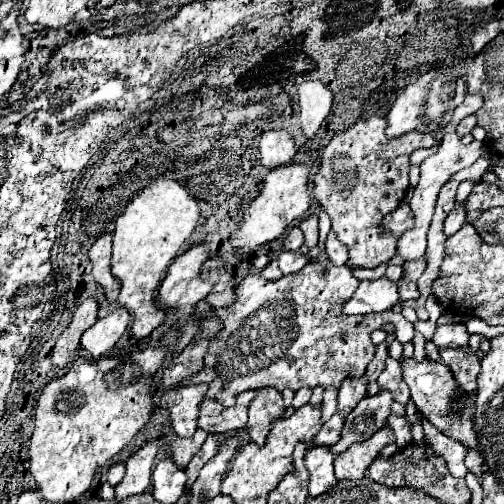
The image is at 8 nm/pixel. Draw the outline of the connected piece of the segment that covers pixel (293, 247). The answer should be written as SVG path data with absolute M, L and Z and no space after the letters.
M298 227L290 229L290 233L288 233L286 239L284 239L284 247L286 247L288 251L298 251L298 249L302 247L302 243L304 243L304 235L302 235L302 231L300 231Z

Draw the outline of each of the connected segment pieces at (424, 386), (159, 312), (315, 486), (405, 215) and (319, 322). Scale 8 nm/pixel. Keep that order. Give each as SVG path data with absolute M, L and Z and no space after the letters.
M404 357L400 359L400 365L404 369L404 381L410 387L410 395L414 399L418 411L422 415L426 415L426 419L432 425L436 425L444 435L460 441L468 449L482 453L478 435L474 431L476 403L472 401L472 397L466 391L460 389L460 383L454 379L448 365L444 365L442 361L428 361L428 359L422 363L416 363L414 359L404 359Z
M146 185L138 197L132 199L136 211L128 209L116 219L114 229L114 251L112 251L112 273L122 281L120 305L132 313L134 337L148 337L158 325L164 323L164 309L156 303L156 291L168 271L168 265L176 259L182 243L190 237L200 219L200 205L196 197L176 185Z
M314 447L306 453L304 457L306 461L306 467L310 471L310 495L312 497L318 497L326 491L330 491L338 479L334 477L334 467L332 467L332 461L334 461L334 455L330 453L328 447Z
M402 201L396 211L388 213L388 215L382 219L382 227L384 227L384 231L392 233L396 239L398 239L402 233L406 233L408 229L412 229L412 227L414 227L414 213L410 211L408 201Z
M330 261L308 263L298 273L286 275L278 281L268 281L262 275L248 275L236 287L236 303L220 309L220 319L224 321L224 333L212 341L208 357L214 361L206 363L206 367L196 373L196 377L188 377L188 381L208 383L208 397L220 399L224 407L232 407L236 397L248 389L264 389L274 387L278 391L314 385L340 385L346 377L362 377L368 363L374 357L376 345L370 341L370 333L380 329L384 323L390 323L388 315L344 315L342 303L346 303L354 291L358 289L360 279L352 275L348 265L336 267Z

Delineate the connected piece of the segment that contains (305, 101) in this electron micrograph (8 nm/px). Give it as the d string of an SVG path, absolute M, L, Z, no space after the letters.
M306 81L298 87L298 105L300 121L306 137L312 137L332 109L334 93L322 81Z

